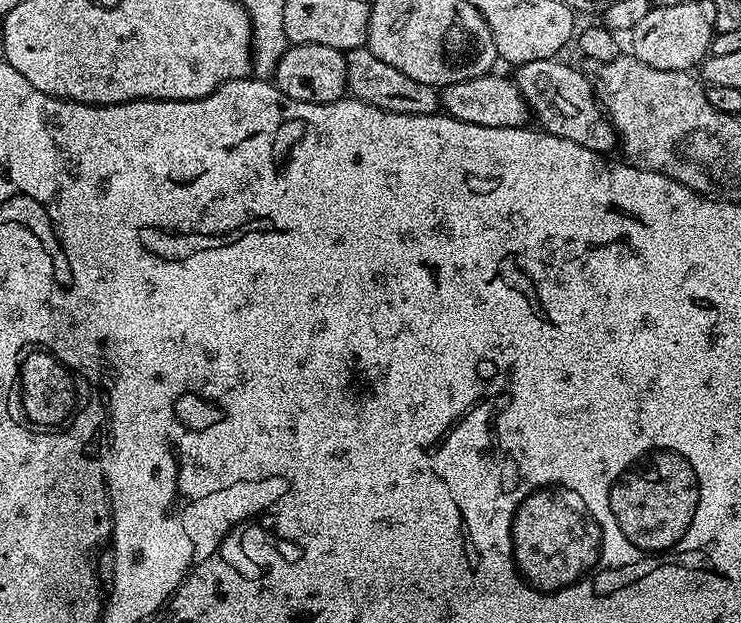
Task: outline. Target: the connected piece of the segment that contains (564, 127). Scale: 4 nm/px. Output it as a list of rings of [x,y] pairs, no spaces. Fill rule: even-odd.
[[[560,58],[526,62],[519,65],[515,72],[518,90],[528,104],[529,113],[537,120],[535,123],[543,131],[558,138],[566,138],[566,142],[578,142],[578,146],[586,146],[586,150],[601,154],[611,153],[611,148],[617,147],[616,128],[600,107],[596,89],[589,77],[587,80],[578,69],[563,64]]]

